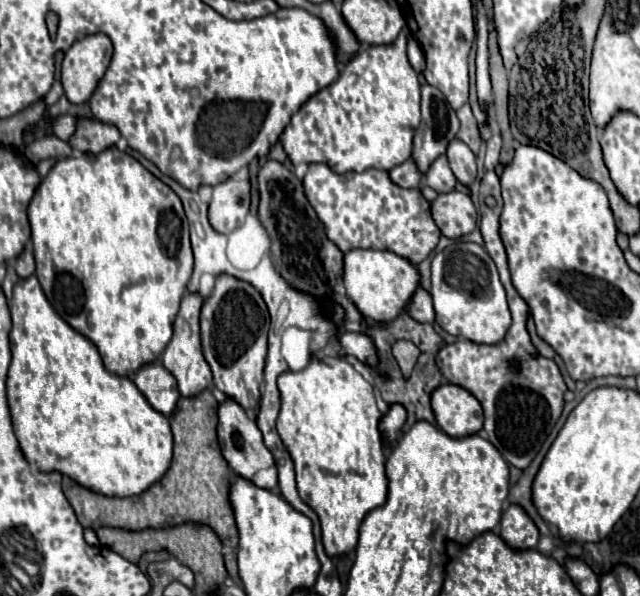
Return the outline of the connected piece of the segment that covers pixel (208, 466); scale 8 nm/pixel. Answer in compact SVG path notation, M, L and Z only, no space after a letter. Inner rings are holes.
M209 390L193 396L193 398L179 398L173 414L169 418L175 448L173 448L173 462L167 474L151 486L147 492L133 496L133 498L107 498L95 494L75 480L63 476L63 492L69 504L73 506L77 520L83 528L99 530L103 526L121 528L139 532L145 528L171 528L183 522L197 522L213 528L213 532L221 538L225 546L237 548L237 528L233 510L229 504L229 478L231 470L225 462L219 442L217 442L217 400Z

